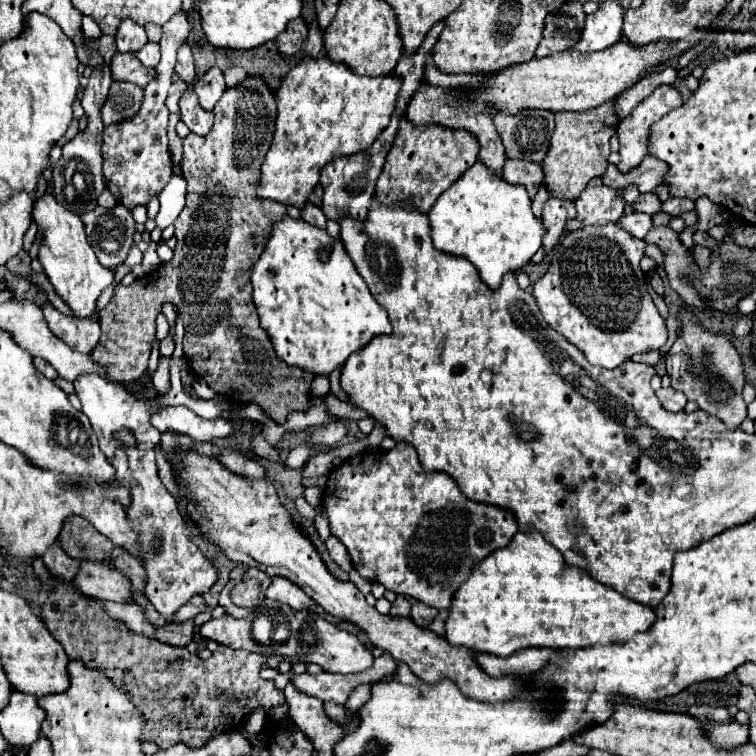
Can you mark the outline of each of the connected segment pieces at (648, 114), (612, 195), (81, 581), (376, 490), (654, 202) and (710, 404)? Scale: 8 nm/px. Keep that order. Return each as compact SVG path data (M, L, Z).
M658 86L646 100L642 100L620 124L620 172L630 172L632 166L638 166L648 152L648 130L654 122L666 116L670 110L682 106L682 96L674 86Z
M594 178L582 196L576 200L578 216L570 220L566 230L574 232L584 226L598 226L608 222L618 222L624 214L624 200L616 196L616 190L604 186L598 178Z
M82 560L80 570L74 576L74 586L90 598L110 600L110 602L130 602L130 582L126 576L104 562Z
M406 442L396 444L388 452L362 452L344 460L342 466L330 472L320 506L328 516L330 534L346 546L352 556L352 566L360 576L382 584L394 594L408 594L438 610L450 606L452 594L470 576L476 562L506 546L518 532L518 524L508 510L464 498L452 478L446 478L442 472L426 472L418 462L414 446Z
M648 192L648 194L640 194L636 202L632 202L632 210L634 212L646 212L646 214L656 214L660 210L660 200L656 194Z
M686 310L678 314L678 320L682 320L682 332L666 354L666 372L672 388L684 392L688 400L698 402L704 412L718 416L728 428L738 428L746 418L746 402L742 400L746 380L736 348L722 334L704 330Z

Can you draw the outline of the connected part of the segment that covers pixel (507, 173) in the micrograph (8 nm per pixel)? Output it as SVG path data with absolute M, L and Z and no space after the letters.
M506 160L506 166L504 166L504 174L502 178L510 184L522 184L526 186L528 194L530 194L530 200L536 196L538 188L542 186L542 166L540 164L534 164L534 162L524 162L524 160Z

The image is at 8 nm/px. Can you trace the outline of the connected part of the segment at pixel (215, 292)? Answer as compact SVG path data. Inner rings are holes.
M246 78L240 86L228 88L220 102L214 108L214 128L206 136L190 134L184 138L184 156L182 156L182 176L188 182L186 208L174 222L178 246L174 250L174 258L154 272L138 278L134 284L124 286L118 284L114 298L100 312L98 322L102 328L102 336L98 346L92 350L92 358L106 366L110 376L118 382L134 382L148 366L154 334L156 334L156 316L162 312L162 304L170 302L176 306L178 316L184 322L184 342L188 342L186 360L190 360L190 370L202 376L208 386L226 396L234 398L244 394L244 402L254 402L262 410L270 414L270 418L278 424L284 424L286 416L294 410L306 410L312 402L308 390L314 380L314 374L302 372L300 368L290 368L280 362L274 354L270 336L262 330L256 314L256 306L252 302L252 284L250 270L254 262L260 258L266 248L266 238L270 238L270 230L276 222L280 222L286 214L286 206L280 202L260 202L256 198L260 164L266 156L266 150L272 144L274 136L274 118L276 118L276 98L266 86L262 78ZM192 204L208 204L208 210L192 208ZM234 320L244 320L244 348L240 342L240 326Z

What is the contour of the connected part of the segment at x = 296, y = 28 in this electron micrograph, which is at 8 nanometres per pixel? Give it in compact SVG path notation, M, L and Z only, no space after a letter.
M296 18L294 22L290 22L290 26L286 26L286 30L282 34L278 34L278 38L276 38L278 52L282 56L294 56L294 54L298 54L302 42L306 40L306 36L308 36L306 24L302 22L302 18Z

